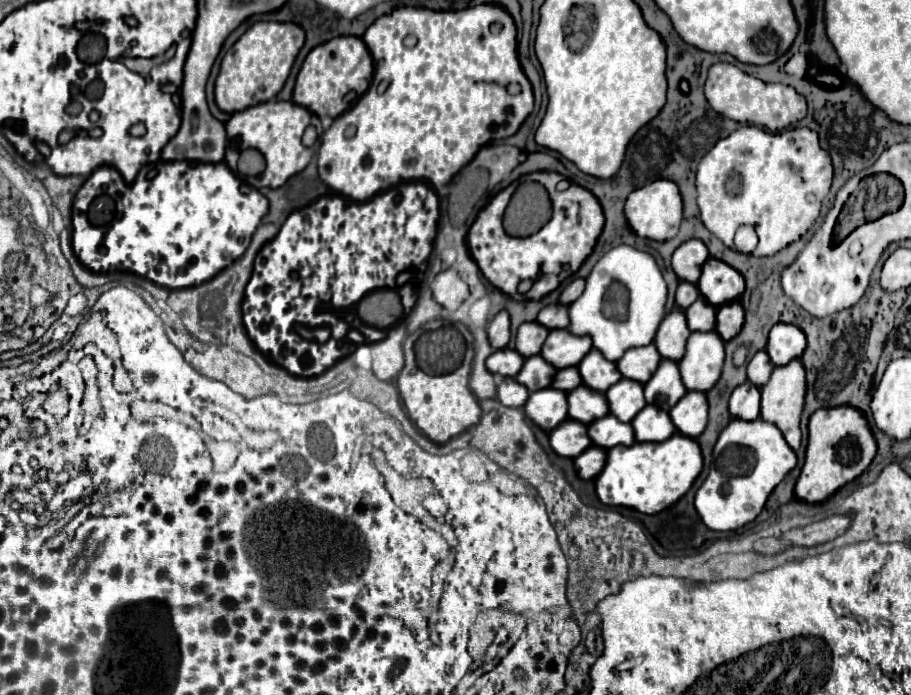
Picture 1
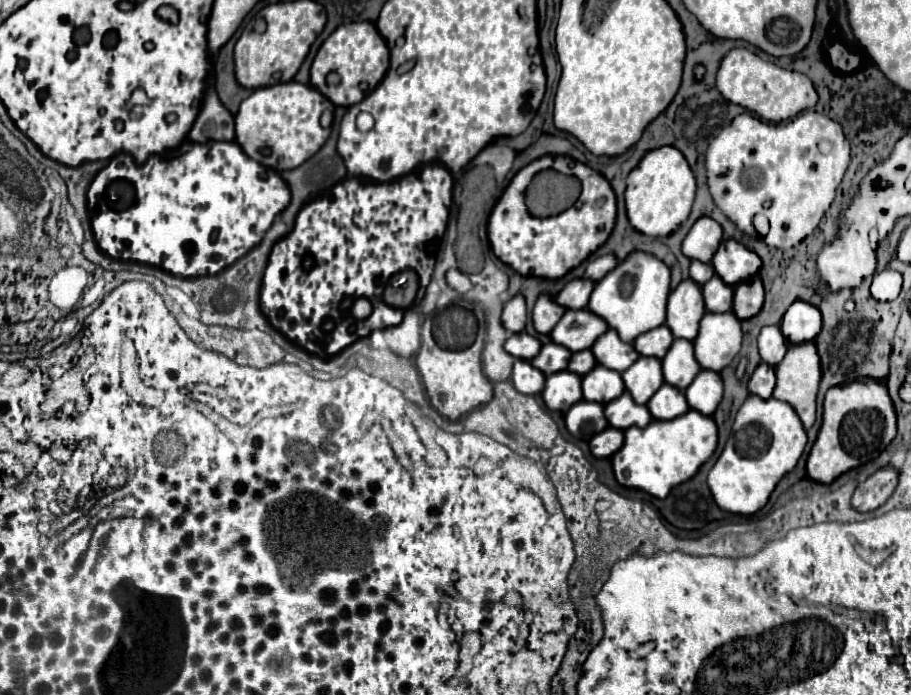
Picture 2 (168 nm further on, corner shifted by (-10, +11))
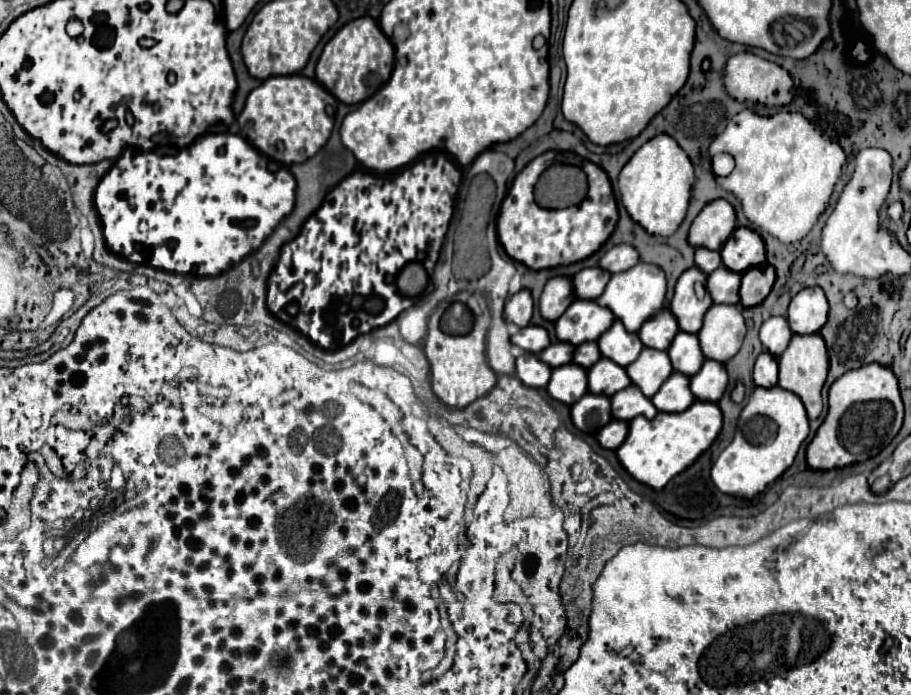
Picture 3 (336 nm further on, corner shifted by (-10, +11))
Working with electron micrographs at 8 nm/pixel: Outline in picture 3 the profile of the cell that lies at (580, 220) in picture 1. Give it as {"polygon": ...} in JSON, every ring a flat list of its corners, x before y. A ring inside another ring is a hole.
{"polygon":[[546,151,532,159,514,179,506,199,500,205,498,215,498,241,508,253,508,257,524,263,530,269,552,269,558,265,572,265,596,253,606,239,614,233,618,221,618,207,612,193,612,185,608,175,594,163,582,159,578,161,584,169,586,177,590,177,590,193,582,201,582,205,570,209,538,209,534,200,534,186,538,180,538,173,544,167,558,163,556,151]]}

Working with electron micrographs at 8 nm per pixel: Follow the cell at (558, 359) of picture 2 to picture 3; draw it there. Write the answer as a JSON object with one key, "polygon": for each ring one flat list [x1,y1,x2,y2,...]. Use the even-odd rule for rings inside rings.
{"polygon":[[554,343,554,345,546,347,544,351,540,351,538,359,554,369,554,367,562,367,562,365,570,363,572,355,574,355,574,345,570,345,570,343]]}

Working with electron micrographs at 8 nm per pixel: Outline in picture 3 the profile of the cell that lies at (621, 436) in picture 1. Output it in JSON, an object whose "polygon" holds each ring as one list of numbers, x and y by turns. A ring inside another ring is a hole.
{"polygon":[[630,385,622,391,618,391,616,395,610,397,610,401,612,401,612,417,620,419,620,421,632,421,638,415,654,419,654,415,658,413,658,409,652,405,652,401,648,397,644,397,636,385]]}

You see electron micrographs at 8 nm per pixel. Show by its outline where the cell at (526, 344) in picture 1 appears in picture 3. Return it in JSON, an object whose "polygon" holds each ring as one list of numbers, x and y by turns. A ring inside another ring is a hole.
{"polygon":[[554,277,546,283,540,297,540,315,546,321,556,321,576,299,570,279]]}

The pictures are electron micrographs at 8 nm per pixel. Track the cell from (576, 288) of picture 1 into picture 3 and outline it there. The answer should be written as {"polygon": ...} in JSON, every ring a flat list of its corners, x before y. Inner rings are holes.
{"polygon":[[616,245,604,257,598,261,600,269,606,269,608,273,620,273,630,269,638,263,638,251,630,245]]}

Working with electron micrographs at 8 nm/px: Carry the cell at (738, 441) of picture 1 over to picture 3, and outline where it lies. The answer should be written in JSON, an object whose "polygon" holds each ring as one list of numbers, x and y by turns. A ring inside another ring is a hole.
{"polygon":[[756,387,740,413,732,443,712,465,712,481,722,493,750,501,794,463,796,453,806,437,808,417,800,397,782,387]]}

